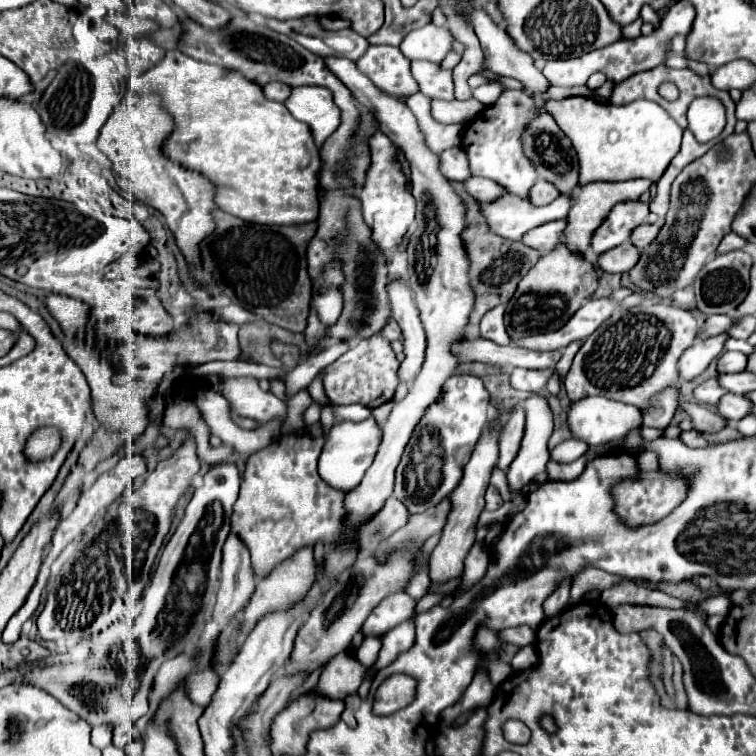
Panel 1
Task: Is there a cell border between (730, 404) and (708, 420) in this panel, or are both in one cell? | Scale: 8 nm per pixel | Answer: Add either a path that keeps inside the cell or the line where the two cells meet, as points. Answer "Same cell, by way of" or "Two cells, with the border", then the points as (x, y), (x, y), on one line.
Two cells, with the border (714, 409), (719, 413), (719, 415), (721, 415), (721, 417), (729, 420), (732, 424)

